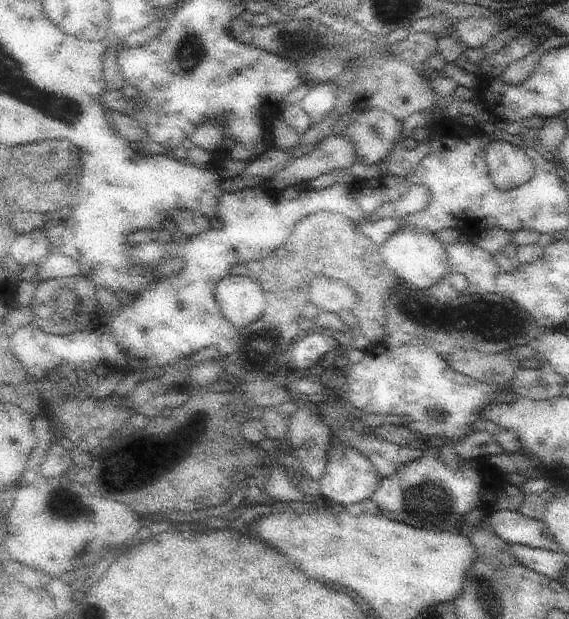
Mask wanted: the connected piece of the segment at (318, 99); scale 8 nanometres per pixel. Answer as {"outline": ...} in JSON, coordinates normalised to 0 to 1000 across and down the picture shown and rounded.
{"outline":[[[594,132],[559,134],[541,145],[541,152],[525,166],[548,200],[557,200],[576,189],[591,170],[594,153]]]}

